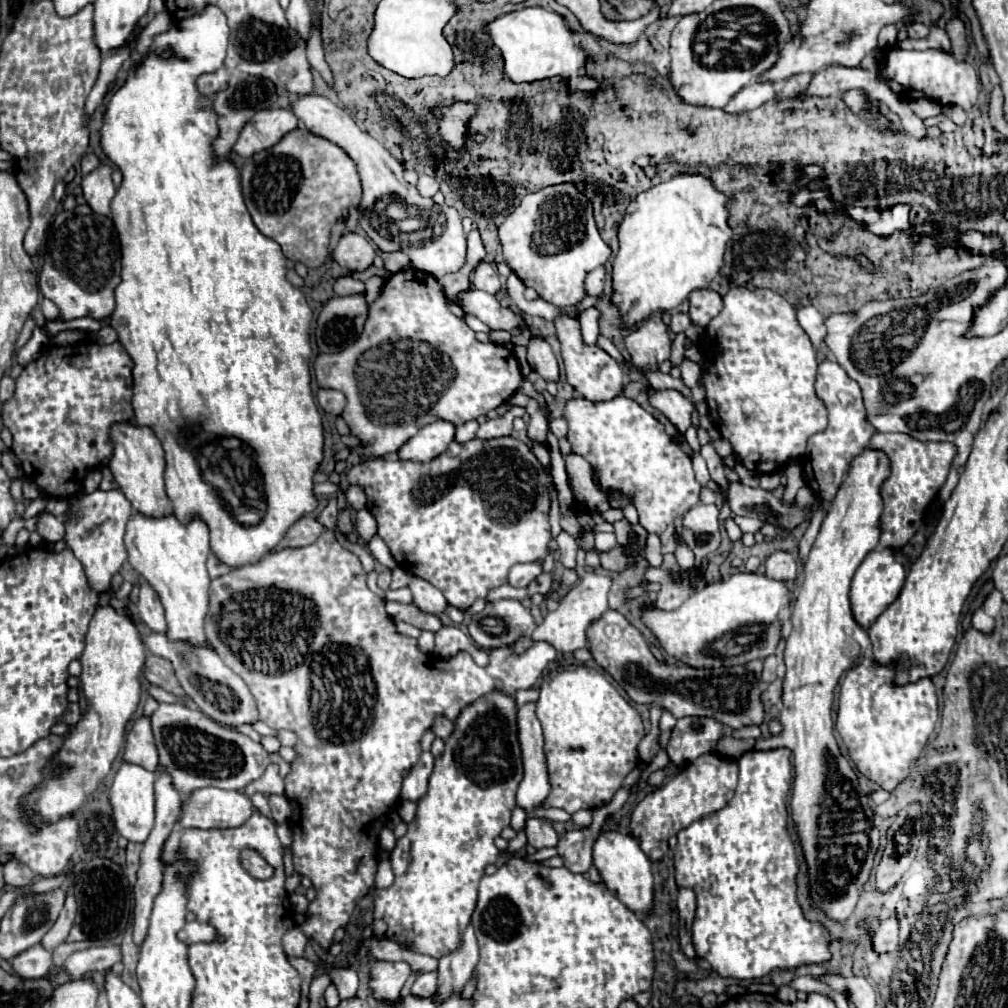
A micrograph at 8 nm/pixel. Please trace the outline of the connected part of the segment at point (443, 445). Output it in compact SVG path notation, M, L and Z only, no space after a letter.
M435 421L431 425L421 427L419 433L411 437L397 451L397 455L401 461L429 463L449 447L449 443L453 441L453 435L455 435L455 425L447 421Z

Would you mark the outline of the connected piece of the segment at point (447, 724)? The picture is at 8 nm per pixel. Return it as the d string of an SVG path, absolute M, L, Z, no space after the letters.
M439 715L439 717L435 717L431 731L445 741L451 735L451 731L453 731L453 721L447 719L447 717L443 717L443 715Z

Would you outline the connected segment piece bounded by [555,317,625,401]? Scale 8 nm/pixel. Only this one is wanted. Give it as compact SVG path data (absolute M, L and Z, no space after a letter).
M559 317L559 319L555 319L555 329L557 329L557 337L561 341L561 355L563 355L563 363L565 363L567 383L573 385L575 391L579 391L589 401L611 401L623 393L623 387L625 387L623 369L603 349L583 345L577 319Z

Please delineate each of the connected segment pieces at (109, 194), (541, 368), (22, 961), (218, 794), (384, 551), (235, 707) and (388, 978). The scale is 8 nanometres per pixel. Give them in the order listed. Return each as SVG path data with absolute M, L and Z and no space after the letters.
M101 163L95 171L83 177L83 197L89 203L89 207L95 213L109 215L111 213L111 201L115 197L115 185L111 181L113 169L105 163Z
M531 339L529 347L527 347L527 361L531 365L533 371L537 371L547 383L559 383L559 365L557 359L549 347L549 343L545 343L543 339Z
M33 945L31 949L17 955L11 963L19 977L31 977L31 979L43 977L49 971L49 967L53 965L51 953L47 949L43 949L43 945Z
M203 787L183 801L181 827L195 829L233 829L243 825L255 807L247 793Z
M375 535L369 543L367 543L367 547L369 547L369 551L371 551L371 555L381 563L381 565L385 565L385 567L389 567L389 569L393 569L393 567L397 567L397 563L395 563L395 559L393 559L393 555L389 553L389 549L387 549L387 545L381 541L381 537L379 535Z
M151 633L145 637L145 645L153 655L165 657L173 663L173 669L177 673L177 679L185 693L199 705L199 709L211 717L215 723L225 725L225 727L239 727L243 723L257 723L259 721L259 711L255 705L255 697L247 689L245 681L235 675L215 651L211 649L189 649L183 643L171 643L167 635L161 633Z
M377 961L371 973L373 977L369 981L369 987L373 989L373 997L381 1003L391 1003L401 995L401 987L411 975L411 965L405 961L397 963Z

